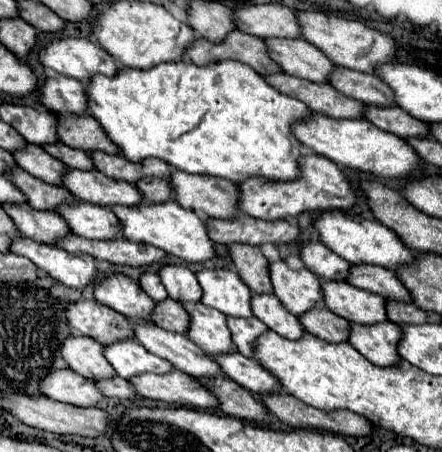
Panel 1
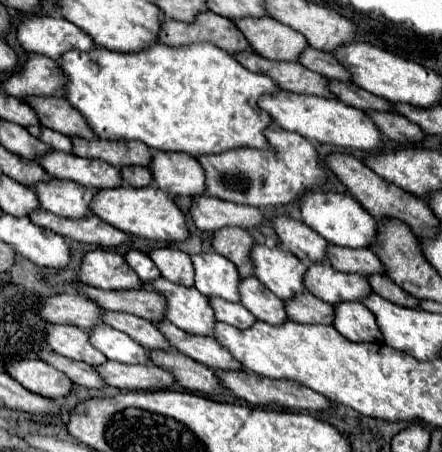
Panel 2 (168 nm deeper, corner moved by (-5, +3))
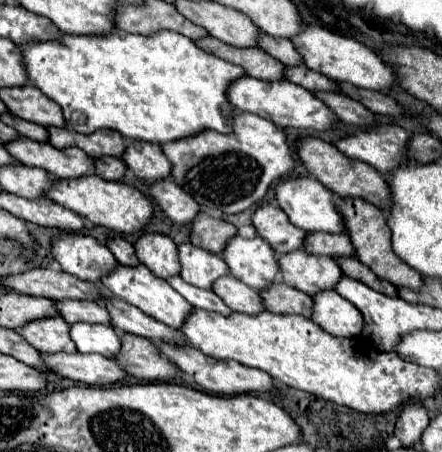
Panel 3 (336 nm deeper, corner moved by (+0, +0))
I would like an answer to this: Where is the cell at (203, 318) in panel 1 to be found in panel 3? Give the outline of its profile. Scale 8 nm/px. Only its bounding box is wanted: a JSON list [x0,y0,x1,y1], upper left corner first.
[101,265,193,329]

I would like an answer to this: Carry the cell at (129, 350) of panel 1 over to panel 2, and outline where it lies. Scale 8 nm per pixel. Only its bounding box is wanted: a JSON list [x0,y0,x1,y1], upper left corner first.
[88,324,150,364]

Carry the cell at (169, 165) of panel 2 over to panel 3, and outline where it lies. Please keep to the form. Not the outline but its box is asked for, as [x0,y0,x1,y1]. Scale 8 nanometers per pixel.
[123,143,171,183]

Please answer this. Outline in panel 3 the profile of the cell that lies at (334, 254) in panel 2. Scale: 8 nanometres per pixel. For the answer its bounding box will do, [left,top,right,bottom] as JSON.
[303,233,355,259]

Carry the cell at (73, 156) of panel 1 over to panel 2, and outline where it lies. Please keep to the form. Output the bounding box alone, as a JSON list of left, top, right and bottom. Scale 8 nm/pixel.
[26,126,72,152]

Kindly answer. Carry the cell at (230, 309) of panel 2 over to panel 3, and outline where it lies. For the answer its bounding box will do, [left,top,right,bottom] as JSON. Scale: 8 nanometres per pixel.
[167,277,233,315]

